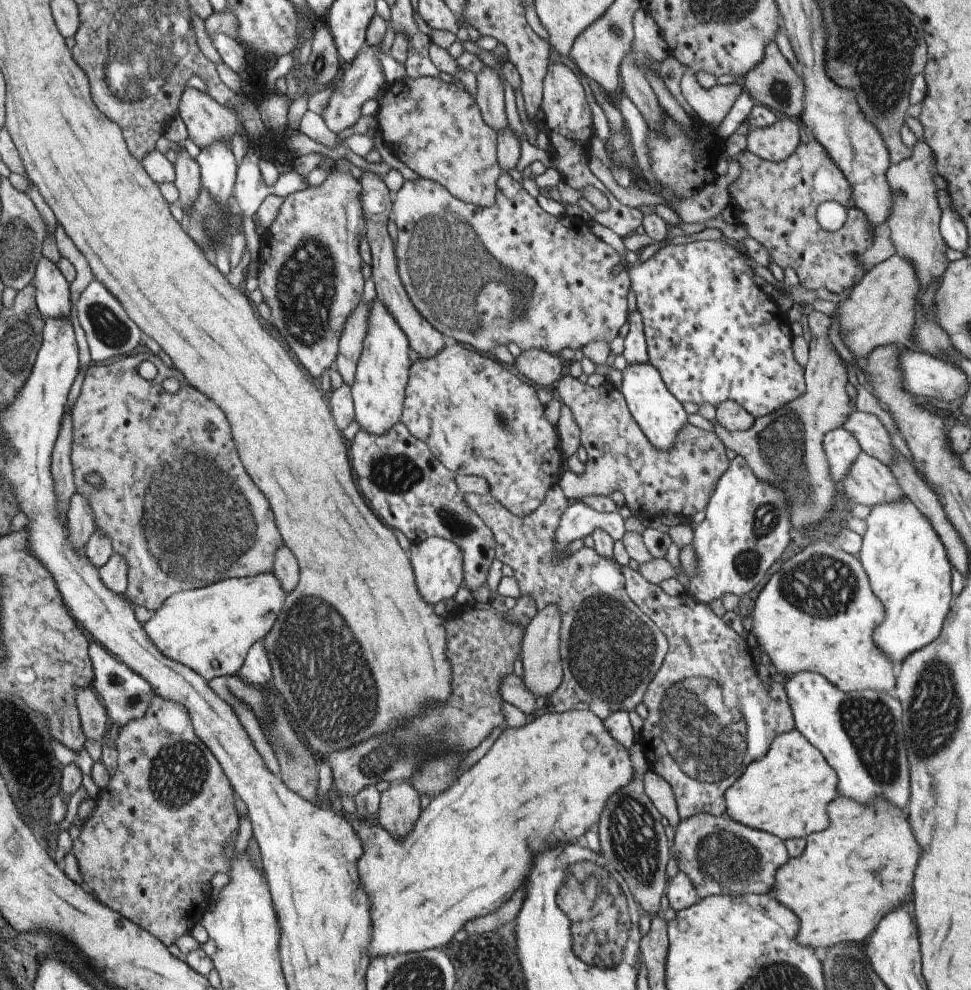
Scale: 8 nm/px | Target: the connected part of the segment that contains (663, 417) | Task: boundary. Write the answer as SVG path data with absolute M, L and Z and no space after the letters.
M649 362L628 364L622 371L620 390L634 420L638 422L638 426L642 428L642 432L646 434L650 444L656 450L670 450L676 442L678 432L688 424L689 414L686 413L683 403L666 388L656 367Z

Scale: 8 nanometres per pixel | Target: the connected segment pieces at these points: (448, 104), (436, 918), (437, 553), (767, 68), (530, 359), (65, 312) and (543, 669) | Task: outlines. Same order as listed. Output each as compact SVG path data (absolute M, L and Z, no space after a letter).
M438 77L408 78L389 83L379 104L378 131L392 154L412 169L419 177L441 184L457 199L488 207L496 204L496 184L501 168L497 159L498 138L496 132L484 122L475 98L454 83L442 82Z
M554 710L542 711L533 715L522 728L505 726L502 734L498 736L498 739L492 744L492 747L483 758L480 758L476 764L464 772L452 786L448 786L442 794L430 799L430 804L420 811L420 818L418 818L416 826L410 830L410 834L404 840L392 838L375 821L360 819L354 815L349 823L354 828L354 832L358 834L362 846L364 846L364 854L358 858L360 886L362 886L362 890L366 892L366 896L370 900L370 918L372 918L372 938L370 938L370 950L368 950L370 960L380 958L380 956L388 956L388 954L390 956L394 956L394 954L410 954L446 946L454 938L454 934L464 928L466 922L474 920L474 918L480 918L480 916L486 916L486 914L498 910L500 906L504 906L508 902L508 898L514 894L514 890L520 888L520 884L524 882L524 878L528 874L532 854L536 850L540 850L540 846L546 844L546 842L570 842L570 844L574 844L572 840L576 840L576 838L578 838L578 841L583 841L588 828L594 822L596 822L594 828L599 824L600 816L604 812L610 796L614 796L620 788L630 784L633 774L634 769L629 750L626 750L622 744L618 744L610 736L608 730L604 728L603 721L592 711L569 710L561 713L557 713Z
M430 537L418 544L411 545L410 552L410 562L416 576L416 586L418 586L420 596L432 605L454 598L460 584L464 581L462 550L450 540Z
M775 41L766 46L764 60L744 76L744 88L746 88L755 103L770 107L779 117L795 116L796 120L799 121L804 108L803 78L799 72L796 72L790 62L784 58Z
M540 348L522 351L514 362L518 371L539 386L555 386L566 373L565 361L557 354L544 352Z
M46 256L38 261L31 283L36 290L36 306L44 318L70 318L72 300L69 282Z
M548 604L544 610L538 610L523 633L521 655L524 674L521 679L526 684L526 688L537 698L542 696L547 699L548 696L554 694L564 678L562 657L559 652L561 616L558 608L556 604Z

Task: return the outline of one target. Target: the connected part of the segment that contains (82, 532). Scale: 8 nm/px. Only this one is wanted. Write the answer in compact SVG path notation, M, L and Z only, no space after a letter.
M77 492L70 500L70 510L68 510L68 530L70 530L70 542L72 548L80 550L86 554L86 544L95 529L94 516L90 512L88 500L82 498L82 494Z

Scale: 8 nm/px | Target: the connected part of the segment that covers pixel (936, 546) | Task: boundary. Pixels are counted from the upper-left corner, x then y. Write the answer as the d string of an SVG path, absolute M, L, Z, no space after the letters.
M904 496L900 502L874 505L864 521L867 530L862 536L864 542L860 550L860 562L870 580L872 592L878 596L886 610L884 622L874 628L872 642L898 667L909 654L928 646L940 636L954 597L950 586L952 565L936 530L932 528L928 518L912 504L910 498Z

